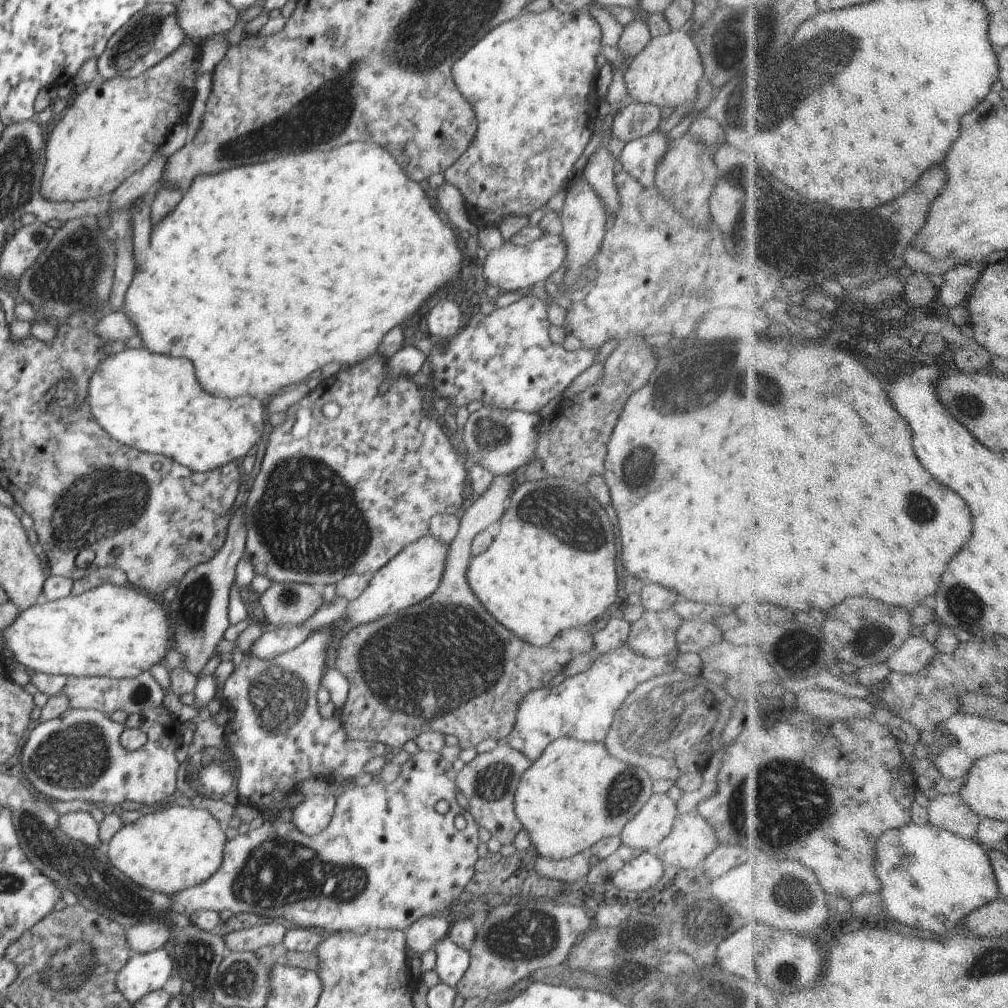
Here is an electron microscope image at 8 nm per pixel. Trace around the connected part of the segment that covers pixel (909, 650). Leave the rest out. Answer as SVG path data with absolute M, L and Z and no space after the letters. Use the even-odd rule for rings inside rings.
M924 635L910 640L892 657L888 663L894 673L915 675L922 672L931 662L936 660L939 648Z

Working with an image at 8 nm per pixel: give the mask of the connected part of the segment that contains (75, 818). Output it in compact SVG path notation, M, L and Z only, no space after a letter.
M85 810L73 811L60 816L59 825L68 837L83 842L84 845L103 846L99 837L99 823Z

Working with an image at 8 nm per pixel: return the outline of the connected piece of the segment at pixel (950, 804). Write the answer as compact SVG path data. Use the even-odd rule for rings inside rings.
M950 793L949 795L939 795L931 804L931 824L951 831L957 835L976 839L978 838L980 827L986 818L978 814L965 800L960 793Z

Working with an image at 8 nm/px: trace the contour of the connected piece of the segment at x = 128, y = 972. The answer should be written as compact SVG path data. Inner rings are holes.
M166 951L133 953L117 974L117 990L131 1006L149 992L162 989L171 977L174 959Z

